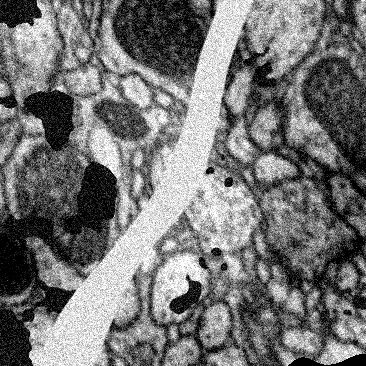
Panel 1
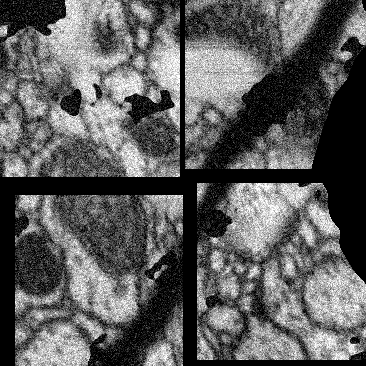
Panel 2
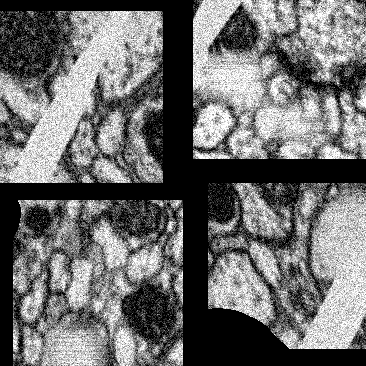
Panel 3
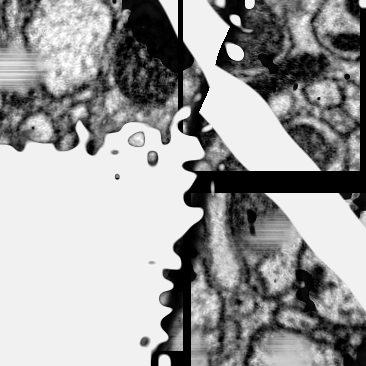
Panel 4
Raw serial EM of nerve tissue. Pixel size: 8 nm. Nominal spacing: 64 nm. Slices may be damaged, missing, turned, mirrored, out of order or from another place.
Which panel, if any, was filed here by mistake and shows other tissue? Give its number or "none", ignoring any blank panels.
none

